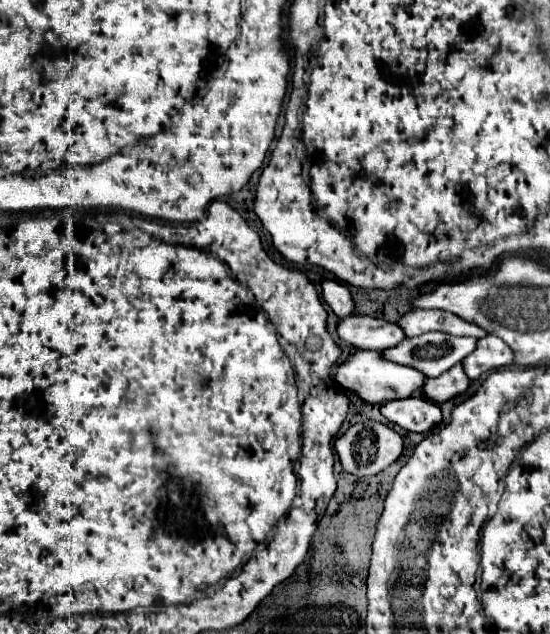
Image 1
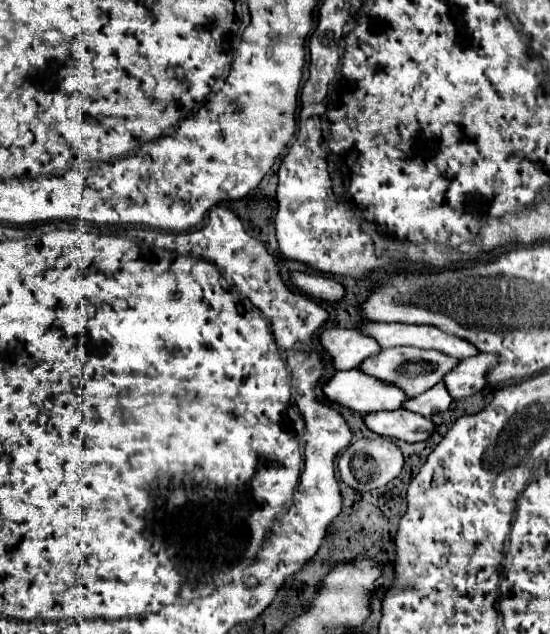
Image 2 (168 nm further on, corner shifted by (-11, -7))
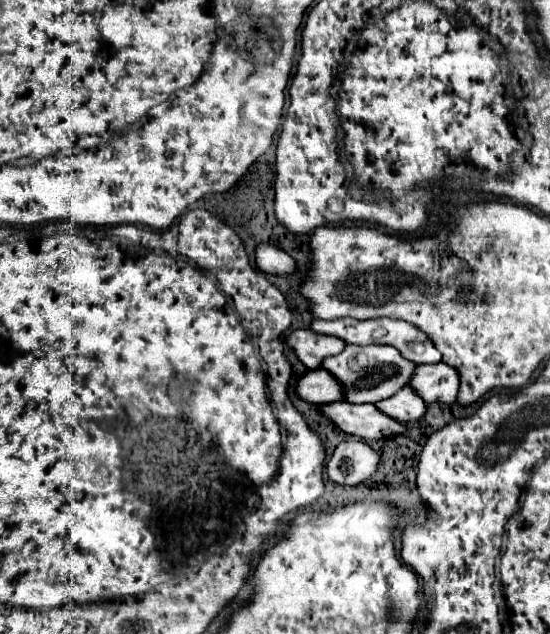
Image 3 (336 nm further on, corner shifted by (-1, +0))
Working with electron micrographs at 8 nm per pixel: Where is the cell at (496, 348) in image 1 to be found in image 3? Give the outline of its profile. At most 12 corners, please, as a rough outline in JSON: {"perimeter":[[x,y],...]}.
{"perimeter":[[444,361],[418,365],[410,387],[426,403],[454,403],[460,375]]}

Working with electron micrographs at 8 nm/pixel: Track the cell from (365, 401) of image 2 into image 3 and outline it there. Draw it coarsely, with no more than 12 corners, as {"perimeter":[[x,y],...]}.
{"perimeter":[[326,369],[308,371],[296,385],[316,405],[344,401],[344,389]]}

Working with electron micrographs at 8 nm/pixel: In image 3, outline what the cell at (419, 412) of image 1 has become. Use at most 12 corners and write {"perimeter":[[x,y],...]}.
{"perimeter":[[330,403],[322,413],[360,439],[406,433],[376,405]]}

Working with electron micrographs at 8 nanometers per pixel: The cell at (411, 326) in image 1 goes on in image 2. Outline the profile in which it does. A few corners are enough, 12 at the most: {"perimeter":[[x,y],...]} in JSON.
{"perimeter":[[368,322],[358,328],[382,348],[414,346],[456,360],[478,350],[434,326]]}

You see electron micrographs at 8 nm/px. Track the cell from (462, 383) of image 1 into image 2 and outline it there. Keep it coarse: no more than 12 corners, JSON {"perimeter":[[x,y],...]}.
{"perimeter":[[444,384],[432,386],[402,408],[430,418],[448,410],[452,398]]}

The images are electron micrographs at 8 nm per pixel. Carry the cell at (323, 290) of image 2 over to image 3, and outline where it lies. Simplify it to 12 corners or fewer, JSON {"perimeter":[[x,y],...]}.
{"perimeter":[[272,245],[256,249],[256,265],[270,275],[294,275],[296,261]]}

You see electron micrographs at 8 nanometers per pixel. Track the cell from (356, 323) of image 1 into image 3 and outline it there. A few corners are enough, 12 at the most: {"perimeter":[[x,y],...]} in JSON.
{"perimeter":[[296,329],[286,343],[308,369],[342,353],[346,341]]}

